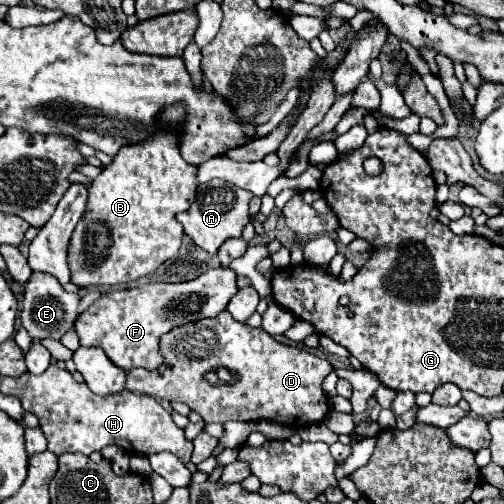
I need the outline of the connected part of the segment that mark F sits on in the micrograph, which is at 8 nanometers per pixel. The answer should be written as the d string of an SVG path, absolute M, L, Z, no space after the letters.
M221 267L209 269L197 279L185 283L147 283L121 291L107 291L79 315L75 329L81 345L101 347L105 355L125 371L133 367L157 369L163 365L163 355L159 351L161 335L189 321L217 317L225 311L227 303L237 293L235 279L235 271Z

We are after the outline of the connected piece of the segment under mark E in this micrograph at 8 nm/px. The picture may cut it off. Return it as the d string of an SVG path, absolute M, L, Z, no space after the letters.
M33 273L25 287L21 325L27 329L27 333L35 341L41 341L45 337L61 339L61 335L73 325L73 321L77 317L77 305L79 305L79 297L75 293L63 291L63 287L55 281L55 277L47 275L47 273Z

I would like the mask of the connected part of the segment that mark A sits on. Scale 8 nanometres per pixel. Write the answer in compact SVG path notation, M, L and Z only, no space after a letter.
M213 179L205 185L197 187L197 195L189 211L183 211L177 215L177 221L183 225L185 233L193 239L193 243L207 253L215 255L223 241L231 237L241 237L245 225L249 223L249 199L253 195L249 191L239 189L233 183L227 183L223 179Z

